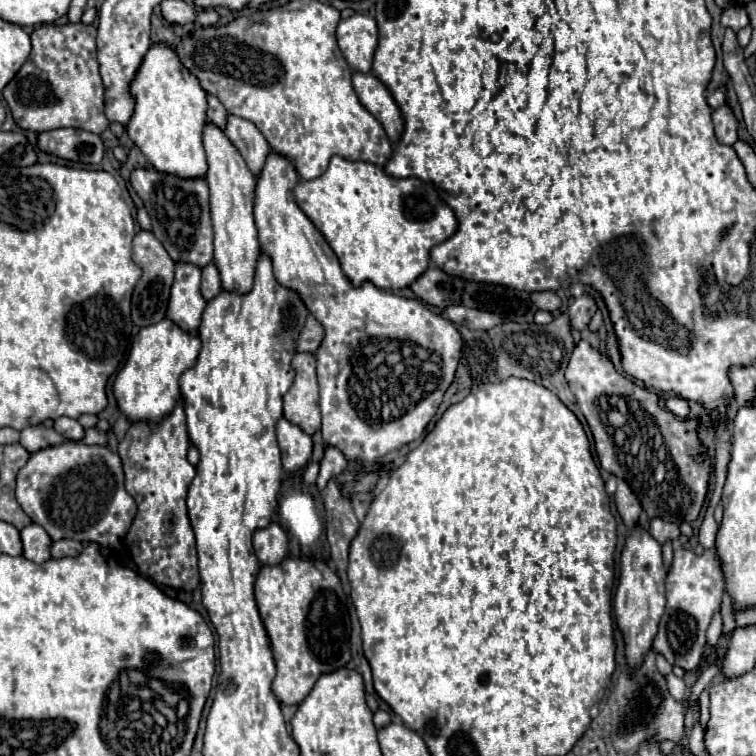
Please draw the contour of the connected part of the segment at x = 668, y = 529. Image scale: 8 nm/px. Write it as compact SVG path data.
M659 518L651 520L651 524L649 524L649 534L651 534L659 544L665 544L667 540L677 540L677 538L681 536L677 524L659 522Z

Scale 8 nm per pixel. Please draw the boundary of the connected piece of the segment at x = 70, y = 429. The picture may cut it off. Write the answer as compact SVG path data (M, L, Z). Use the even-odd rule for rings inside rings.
M57 418L55 420L55 426L53 426L61 436L65 436L67 440L83 440L85 436L85 430L81 428L81 424L73 418Z

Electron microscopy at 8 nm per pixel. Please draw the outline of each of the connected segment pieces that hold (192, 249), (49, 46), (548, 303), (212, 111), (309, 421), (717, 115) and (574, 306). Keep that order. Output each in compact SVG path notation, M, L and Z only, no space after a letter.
M135 170L131 184L141 196L149 218L153 222L153 234L163 244L173 262L195 264L205 268L213 262L213 226L209 218L209 188L201 180L183 180L177 176L161 174L157 170Z
M67 24L61 28L37 26L31 34L31 54L15 78L3 88L3 98L23 130L45 132L55 128L81 128L101 134L109 120L103 112L105 86L95 58L95 26Z
M535 292L531 294L531 300L539 310L547 310L547 312L555 312L561 306L561 298L555 292Z
M211 94L207 96L207 102L209 102L209 110L207 110L209 122L213 126L225 130L225 126L227 126L227 110L225 110L225 106L215 96L211 96Z
M295 354L291 366L295 370L295 380L287 394L283 396L285 418L291 424L299 426L305 434L315 434L321 426L315 356Z
M723 104L721 108L713 110L713 124L715 124L715 136L721 144L733 146L737 140L737 118L733 114L733 108Z
M581 294L579 298L575 298L569 306L569 318L571 318L571 326L575 330L583 330L587 328L589 320L593 318L593 314L597 312L597 304L589 294Z

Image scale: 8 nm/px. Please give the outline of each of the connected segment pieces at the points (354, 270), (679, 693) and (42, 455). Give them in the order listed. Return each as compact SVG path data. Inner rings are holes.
M333 156L327 170L313 180L301 180L293 188L295 202L323 232L331 250L339 258L343 274L353 286L361 286L365 280L383 290L399 290L415 282L429 264L429 250L455 234L457 218L453 210L439 198L433 184L421 182L419 178L391 178L381 166L369 162L351 162L341 156Z
M667 674L665 680L667 680L669 694L671 694L675 700L683 700L683 696L685 696L685 682L683 682L683 678L677 678L675 674Z
M65 442L33 452L17 474L15 494L23 512L43 526L51 540L71 538L115 546L131 526L131 518L135 518L135 502L123 486L119 456L105 446Z

